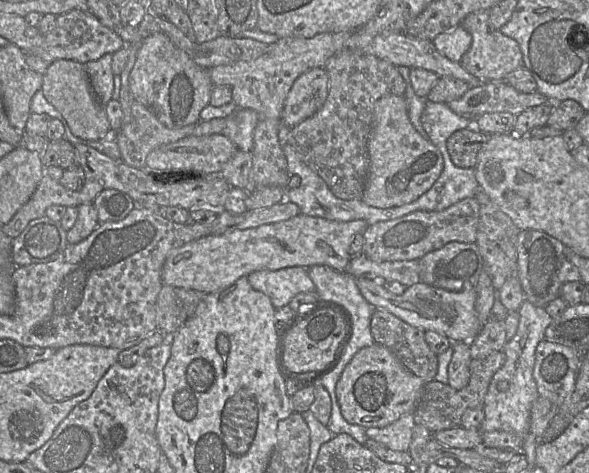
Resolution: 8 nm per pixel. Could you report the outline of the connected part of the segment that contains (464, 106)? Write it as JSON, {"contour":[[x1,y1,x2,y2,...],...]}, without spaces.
{"contour":[[490,81,471,87,461,98,448,103,458,115,478,117,486,113,509,112,515,116,549,102,539,93,522,93,504,81]]}

